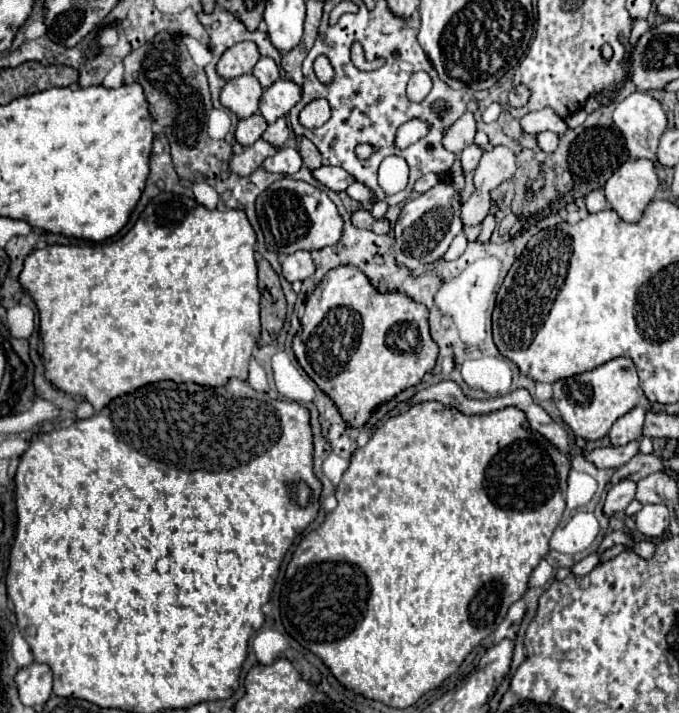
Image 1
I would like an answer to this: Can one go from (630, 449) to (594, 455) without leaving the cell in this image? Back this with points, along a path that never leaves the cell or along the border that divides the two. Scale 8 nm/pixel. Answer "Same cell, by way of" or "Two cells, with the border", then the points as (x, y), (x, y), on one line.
Same cell, by way of (619, 460)

